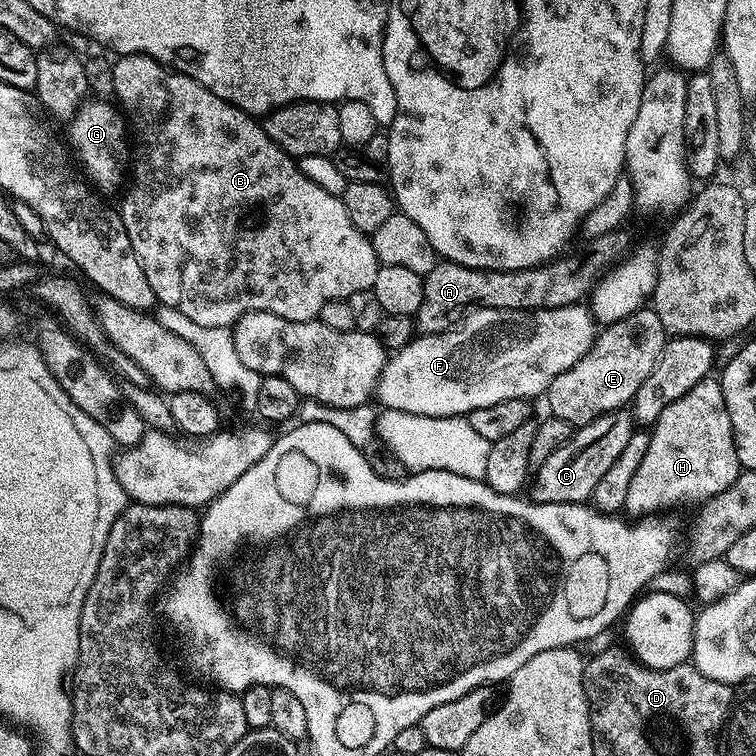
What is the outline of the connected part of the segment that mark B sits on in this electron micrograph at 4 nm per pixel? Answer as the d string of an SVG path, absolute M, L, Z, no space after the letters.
M130 54L129 56L120 56L117 64L112 68L112 92L115 103L118 105L127 127L130 129L130 140L136 145L132 148L132 168L130 164L130 176L132 172L132 181L123 189L124 197L118 203L118 211L122 222L126 226L126 234L130 234L130 246L134 246L134 254L138 254L138 266L142 266L142 274L146 274L146 282L150 282L150 290L154 290L157 301L165 308L173 308L182 314L186 314L186 318L190 318L193 322L198 322L198 326L214 326L215 328L232 328L246 314L251 312L269 312L270 314L278 314L278 318L286 318L290 322L306 322L307 320L315 320L319 317L322 306L328 302L335 300L347 301L350 294L358 294L358 290L372 290L374 286L374 278L378 278L378 270L380 263L374 254L374 246L371 239L362 231L358 230L358 226L354 226L354 222L350 222L350 214L346 214L346 206L343 199L334 194L326 194L326 190L322 190L322 186L314 186L314 182L310 182L310 178L306 178L306 174L302 174L299 163L287 152L283 152L274 143L268 135L264 133L264 125L255 116L248 115L241 108L235 108L230 102L226 102L222 98L218 98L218 94L214 94L206 86L199 84L194 78L190 78L181 72L173 72L167 64L160 64L154 58L143 56L142 54Z

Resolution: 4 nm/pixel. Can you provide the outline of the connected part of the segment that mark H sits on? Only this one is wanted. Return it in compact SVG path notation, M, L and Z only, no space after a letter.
M709 378L698 382L694 390L686 390L682 398L670 402L666 410L656 419L650 428L652 437L646 450L646 458L642 458L642 466L638 466L638 474L630 481L630 491L626 494L623 511L628 514L646 514L656 512L664 506L682 500L703 502L712 496L722 494L726 486L730 486L740 477L742 471L738 462L738 454L734 446L734 434L730 426L730 414L726 414L726 398L722 398L722 386L719 379Z

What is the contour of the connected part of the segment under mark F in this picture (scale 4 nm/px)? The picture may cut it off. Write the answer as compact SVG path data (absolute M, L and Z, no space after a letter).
M583 303L562 306L561 308L539 308L538 310L494 310L493 308L477 308L468 313L456 327L439 332L438 334L420 334L411 340L402 350L391 353L385 359L384 369L380 375L380 381L376 384L375 399L381 400L381 405L390 410L402 410L406 414L418 414L419 416L464 416L473 412L478 406L494 406L494 402L502 402L510 398L531 401L532 396L543 397L547 393L550 382L562 374L562 370L570 370L586 350L595 342L598 335L598 324L591 311Z

